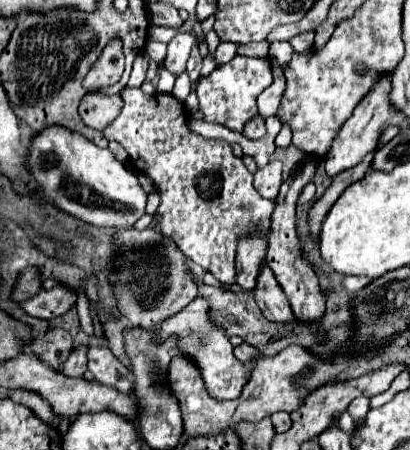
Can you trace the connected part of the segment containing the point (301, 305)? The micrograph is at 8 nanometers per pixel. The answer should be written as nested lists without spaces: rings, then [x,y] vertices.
[[[309,158],[305,164],[301,164],[301,166],[295,168],[295,172],[293,172],[293,176],[289,180],[285,180],[281,184],[281,190],[279,190],[279,196],[277,196],[277,206],[275,206],[273,218],[271,218],[271,232],[269,232],[269,240],[267,240],[269,242],[267,244],[269,246],[269,252],[267,252],[265,262],[273,270],[277,282],[281,284],[283,292],[289,298],[289,304],[293,308],[293,314],[299,320],[317,320],[325,312],[325,298],[321,294],[319,280],[317,280],[315,272],[303,260],[301,248],[299,248],[299,240],[297,240],[297,232],[295,232],[295,206],[297,206],[297,200],[301,196],[303,186],[307,182],[311,182],[311,178],[315,176],[317,164],[321,160],[325,160],[325,158]]]

